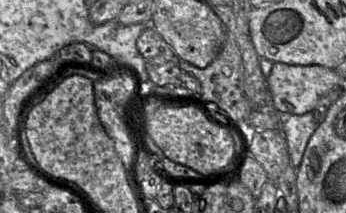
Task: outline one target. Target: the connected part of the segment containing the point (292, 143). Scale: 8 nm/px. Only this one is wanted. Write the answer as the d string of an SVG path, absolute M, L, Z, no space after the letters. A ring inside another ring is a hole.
M312 112L303 115L281 115L281 131L287 144L290 163L297 169L306 145L317 127Z

